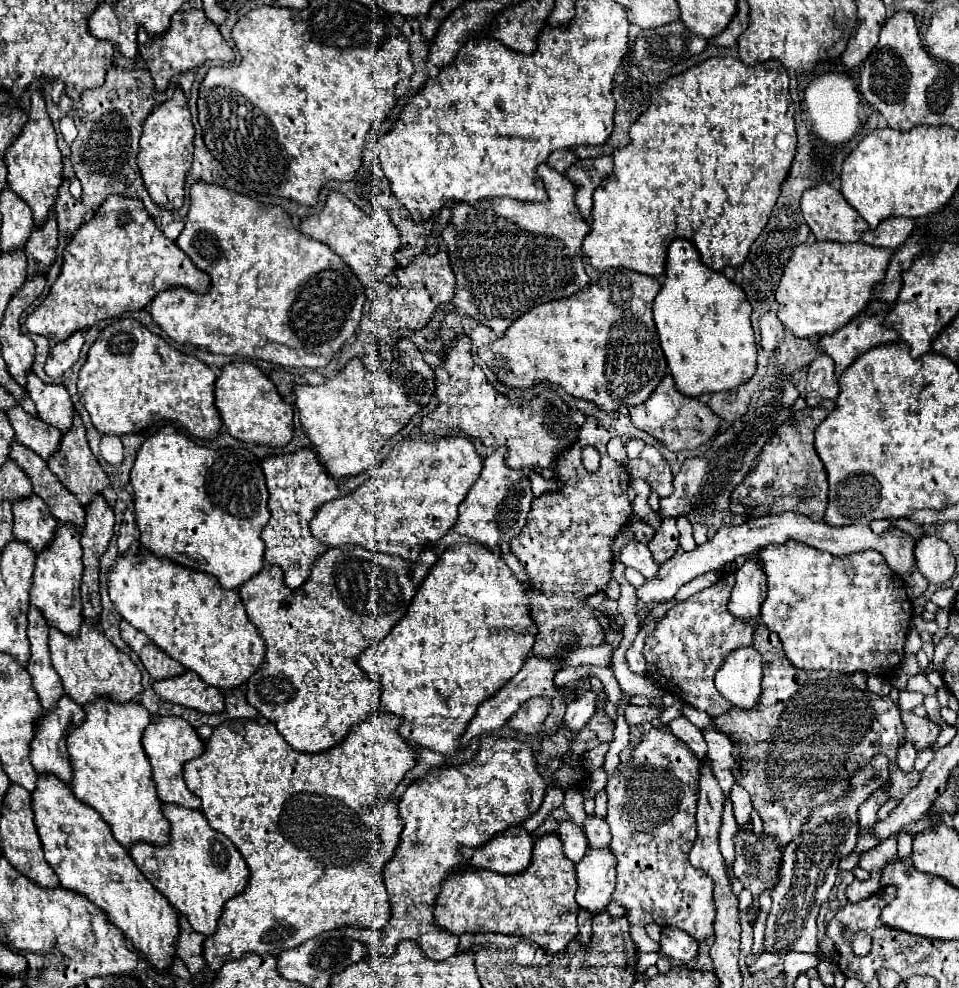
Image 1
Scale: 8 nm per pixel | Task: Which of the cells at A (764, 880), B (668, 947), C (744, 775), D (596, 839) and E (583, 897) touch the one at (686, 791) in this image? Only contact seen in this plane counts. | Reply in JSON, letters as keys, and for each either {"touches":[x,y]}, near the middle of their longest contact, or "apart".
{"A":"apart","B":{"touches":[683,931]},"C":"apart","D":{"touches":[609,831]},"E":{"touches":[616,872]}}

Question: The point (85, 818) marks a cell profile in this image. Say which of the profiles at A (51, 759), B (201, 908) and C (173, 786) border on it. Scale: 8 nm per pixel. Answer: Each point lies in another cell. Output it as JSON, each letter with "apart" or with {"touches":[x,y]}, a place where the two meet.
{"A":{"touches":[55,777]},"B":{"touches":[151,884]},"C":"apart"}

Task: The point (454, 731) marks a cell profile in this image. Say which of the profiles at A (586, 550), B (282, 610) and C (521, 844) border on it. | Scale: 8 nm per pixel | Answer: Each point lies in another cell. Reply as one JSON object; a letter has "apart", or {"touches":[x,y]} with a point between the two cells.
{"A":{"touches":[532,618]},"B":{"touches":[385,637]},"C":"apart"}

